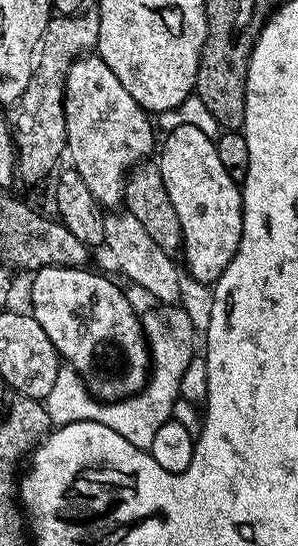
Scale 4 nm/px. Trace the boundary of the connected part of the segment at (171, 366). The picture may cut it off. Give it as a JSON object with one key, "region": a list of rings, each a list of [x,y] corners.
{"region":[[[169,303],[157,307],[153,313],[153,326],[148,326],[147,340],[151,354],[151,372],[149,380],[143,388],[131,397],[121,401],[100,401],[93,396],[74,369],[58,368],[55,375],[55,387],[43,398],[43,404],[50,422],[54,426],[67,423],[90,421],[103,423],[103,427],[111,427],[127,439],[127,443],[135,443],[135,447],[148,450],[159,427],[174,416],[173,408],[177,405],[177,396],[181,393],[181,380],[193,361],[193,321],[189,313],[177,303]]]}

